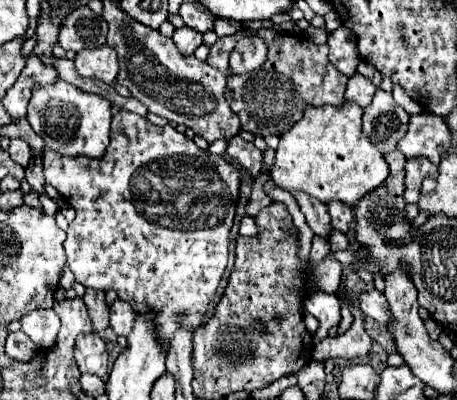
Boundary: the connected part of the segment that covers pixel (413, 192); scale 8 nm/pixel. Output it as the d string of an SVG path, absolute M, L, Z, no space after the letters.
M407 160L405 172L407 172L407 178L405 178L405 186L407 186L405 188L405 200L411 204L411 202L419 200L423 178L427 174L435 174L437 168L433 164L429 164L429 160Z

